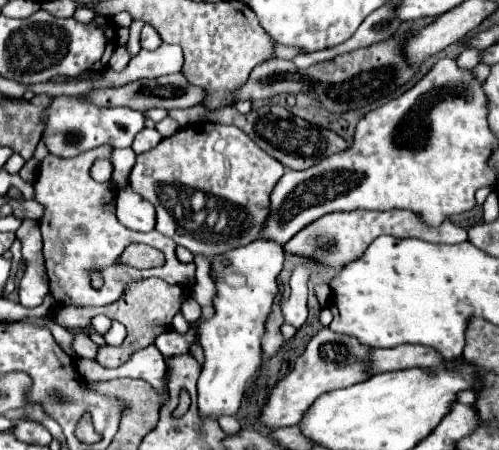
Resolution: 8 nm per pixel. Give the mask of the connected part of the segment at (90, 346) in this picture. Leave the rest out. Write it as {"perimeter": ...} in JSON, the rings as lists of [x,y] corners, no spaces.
{"perimeter":[[[76,332],[74,340],[72,340],[72,350],[80,358],[94,358],[98,346],[88,338],[86,332]]]}

